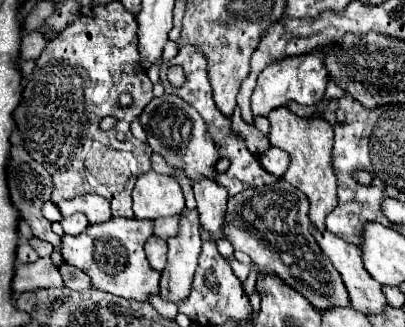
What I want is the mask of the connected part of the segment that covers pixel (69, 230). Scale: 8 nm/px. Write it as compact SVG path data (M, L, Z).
M80 212L72 214L70 218L64 218L60 224L62 224L62 228L64 228L66 234L74 234L74 236L80 234L80 232L84 232L88 228L88 220Z

